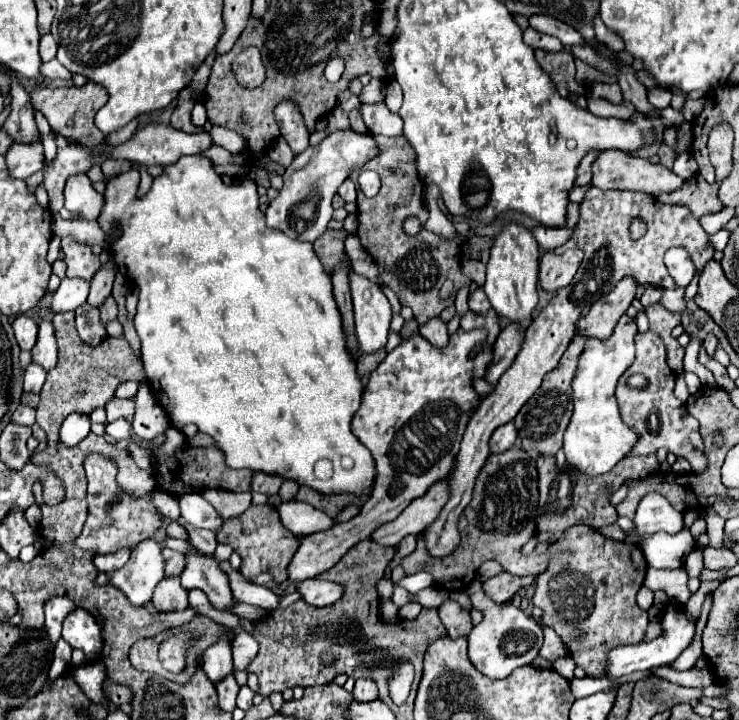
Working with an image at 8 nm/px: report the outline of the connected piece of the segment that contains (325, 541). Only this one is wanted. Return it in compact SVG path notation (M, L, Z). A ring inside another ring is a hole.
M457 330L457 334L449 338L445 350L433 348L423 336L413 336L411 340L403 340L393 352L387 354L387 358L377 366L377 370L371 372L369 384L361 398L361 410L355 414L351 424L353 434L361 438L361 442L371 450L375 458L377 476L375 476L371 498L361 506L361 512L349 522L337 524L325 532L315 532L303 538L299 550L295 552L293 560L287 566L289 582L311 580L321 572L333 568L351 546L355 546L365 538L371 538L371 534L379 526L395 520L411 504L413 498L423 496L431 484L435 484L437 480L449 474L453 460L459 452L459 442L467 428L469 412L479 404L471 380L475 376L481 378L483 370L487 368L487 362L491 362L491 348L483 346L483 342L485 342L485 330L471 330L471 332ZM473 348L477 348L477 356L469 358L469 352Z

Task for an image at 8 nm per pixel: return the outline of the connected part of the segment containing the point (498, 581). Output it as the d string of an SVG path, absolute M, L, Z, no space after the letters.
M503 572L503 574L497 574L489 580L483 582L483 592L493 600L493 602L505 602L507 598L511 598L521 586L527 586L533 582L535 576L511 576L509 572Z

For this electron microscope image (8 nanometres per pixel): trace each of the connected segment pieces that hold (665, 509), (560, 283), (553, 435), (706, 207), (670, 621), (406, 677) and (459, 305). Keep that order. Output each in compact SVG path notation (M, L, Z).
M647 494L637 508L633 518L633 530L625 532L625 542L641 548L641 538L655 534L655 532L669 532L677 534L683 528L683 514L671 508L671 504L661 494Z
M567 250L565 254L557 256L553 252L547 252L541 258L539 264L539 282L545 290L559 290L571 282L575 276L575 270L579 268L579 262L583 260L581 250Z
M575 334L571 340L571 346L567 346L565 354L561 356L559 364L555 370L551 370L549 374L545 374L541 388L525 402L525 406L519 410L519 414L515 416L515 428L519 432L519 440L521 440L521 450L527 452L529 456L555 456L557 450L561 448L563 442L563 432L571 420L571 412L573 412L573 390L571 390L571 378L575 374L577 368L577 358L583 350L587 336L583 334Z
M695 174L693 178L685 180L681 190L669 192L669 194L661 194L659 202L665 204L683 204L691 210L691 214L695 218L701 218L705 214L711 212L719 212L723 208L723 204L717 198L717 184L707 184L699 174Z
M668 602L661 612L660 620L661 626L665 626L665 632L661 636L657 636L655 640L651 640L649 644L637 644L631 650L627 650L627 646L617 646L615 650L609 652L609 668L607 668L609 676L627 676L637 670L651 670L657 666L667 666L685 648L689 648L689 644L693 642L693 638L697 634L697 620L693 616L689 616L689 612L683 606Z
M403 662L403 666L391 676L391 698L395 704L403 704L409 696L409 688L413 682L413 666Z
M469 288L457 290L457 298L455 298L455 316L459 316L459 318L469 312L469 308L467 308L467 296L469 296Z

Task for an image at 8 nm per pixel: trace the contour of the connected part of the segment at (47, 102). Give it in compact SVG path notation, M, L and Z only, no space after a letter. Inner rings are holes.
M87 82L85 86L73 88L37 88L31 92L31 104L35 110L41 110L51 124L51 130L63 134L67 140L79 140L85 146L95 146L105 140L99 134L99 128L93 124L93 116L107 102L107 90L97 82Z

